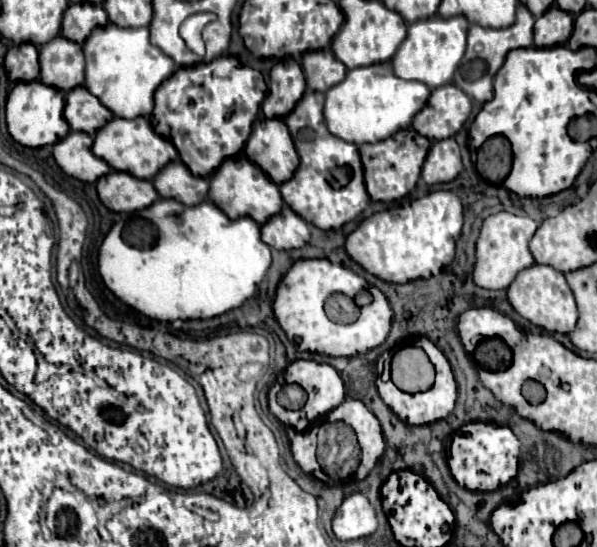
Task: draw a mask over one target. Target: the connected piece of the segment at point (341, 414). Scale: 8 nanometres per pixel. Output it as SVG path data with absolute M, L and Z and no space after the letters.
M347 399L343 401L343 405L337 405L335 409L331 409L331 413L327 413L327 419L345 421L357 433L357 439L363 451L357 477L363 479L377 465L377 461L385 451L385 439L377 417L361 401Z

